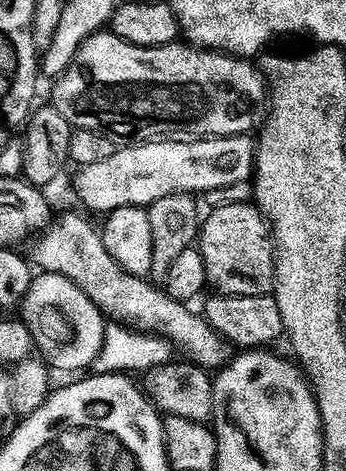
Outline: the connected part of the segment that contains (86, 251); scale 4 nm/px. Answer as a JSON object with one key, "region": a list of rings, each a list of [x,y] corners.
{"region":[[[74,212],[60,217],[59,220],[57,217],[41,233],[37,244],[38,249],[34,256],[38,259],[38,268],[43,272],[62,274],[78,284],[111,321],[139,333],[153,334],[158,338],[163,336],[164,339],[171,340],[182,351],[179,353],[191,362],[206,360],[213,354],[215,337],[198,321],[193,311],[186,309],[185,312],[175,297],[163,289],[162,293],[160,289],[153,288],[148,281],[141,280],[140,275],[123,269],[105,249],[101,231],[97,227],[94,229],[84,217],[77,216]]]}

